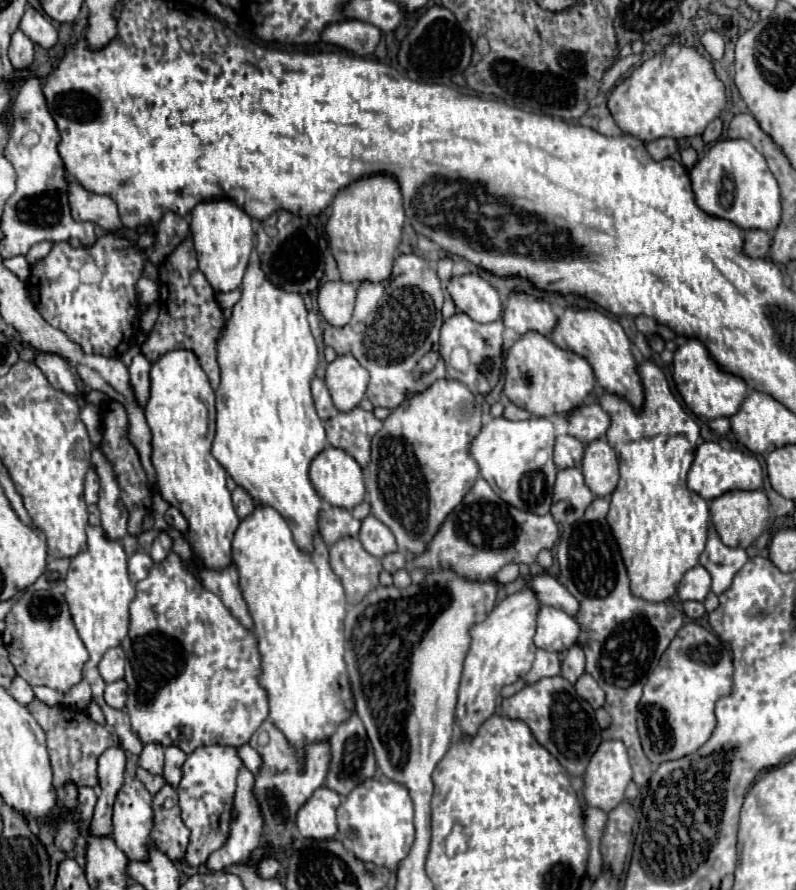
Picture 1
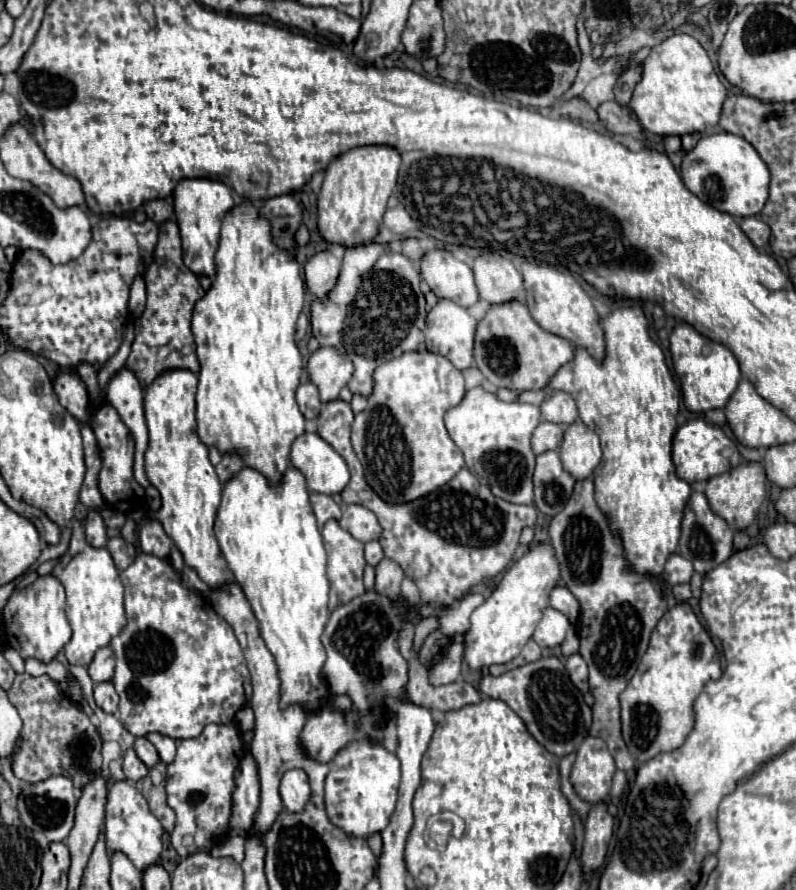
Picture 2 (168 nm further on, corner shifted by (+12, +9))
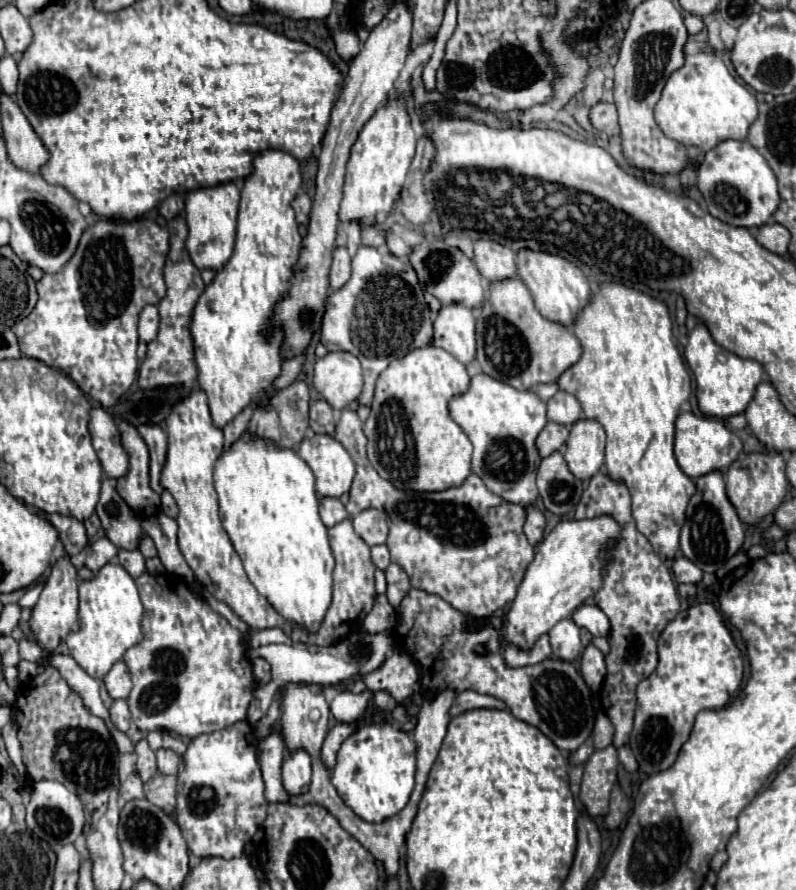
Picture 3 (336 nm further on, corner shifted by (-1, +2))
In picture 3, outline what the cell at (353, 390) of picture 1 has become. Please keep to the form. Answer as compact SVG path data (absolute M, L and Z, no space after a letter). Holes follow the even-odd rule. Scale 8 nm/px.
M328 352L314 364L314 388L332 408L346 408L362 390L360 360L348 352Z

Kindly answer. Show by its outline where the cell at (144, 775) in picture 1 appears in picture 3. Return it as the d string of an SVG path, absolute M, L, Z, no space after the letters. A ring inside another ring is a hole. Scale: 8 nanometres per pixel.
M144 738L140 742L136 742L134 750L136 750L136 756L138 756L140 780L148 782L148 778L152 778L158 772L158 768L156 768L156 754L150 750L150 746L148 746L148 742Z

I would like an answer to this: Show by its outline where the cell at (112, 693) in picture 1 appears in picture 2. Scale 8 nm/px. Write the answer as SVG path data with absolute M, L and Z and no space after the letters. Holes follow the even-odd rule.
M103 681L95 685L95 703L107 713L117 713L119 695L115 693L115 687L111 681Z

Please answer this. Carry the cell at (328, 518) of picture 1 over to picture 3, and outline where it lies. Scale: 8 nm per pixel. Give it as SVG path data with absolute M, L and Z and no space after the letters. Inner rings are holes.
M322 498L320 500L320 518L324 526L334 526L348 518L344 504L338 498Z

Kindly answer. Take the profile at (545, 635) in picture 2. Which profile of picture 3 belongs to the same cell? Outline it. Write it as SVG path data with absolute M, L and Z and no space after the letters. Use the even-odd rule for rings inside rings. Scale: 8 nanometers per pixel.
M562 620L558 622L550 632L550 646L552 646L552 654L560 660L572 662L574 658L578 658L578 654L582 652L582 642L580 642L580 628L570 620Z

